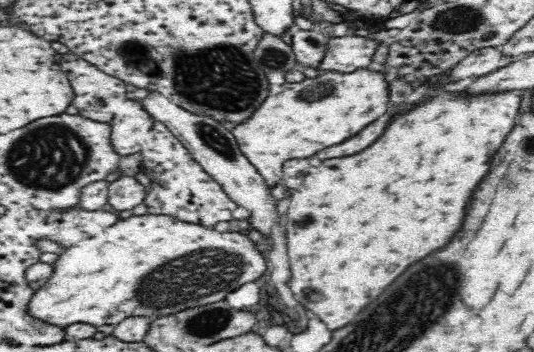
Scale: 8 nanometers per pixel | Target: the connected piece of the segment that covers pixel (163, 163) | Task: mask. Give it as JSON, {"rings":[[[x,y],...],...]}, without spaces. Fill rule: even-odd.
{"rings":[[[154,121],[151,130],[149,130],[148,134],[145,138],[145,143],[140,148],[141,156],[143,159],[141,160],[141,171],[144,172],[149,178],[151,179],[152,187],[150,191],[146,194],[146,197],[144,198],[144,203],[147,206],[147,210],[149,213],[154,215],[167,215],[175,217],[176,219],[182,220],[183,222],[193,223],[193,224],[200,224],[203,226],[214,226],[217,224],[217,222],[221,222],[221,220],[229,221],[233,223],[233,212],[235,212],[235,208],[238,207],[237,204],[235,204],[229,196],[227,196],[227,193],[209,176],[205,171],[204,168],[191,156],[191,153],[189,153],[189,150],[183,146],[183,143],[169,131],[167,126],[159,121]]]}

